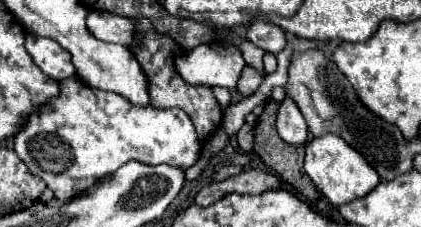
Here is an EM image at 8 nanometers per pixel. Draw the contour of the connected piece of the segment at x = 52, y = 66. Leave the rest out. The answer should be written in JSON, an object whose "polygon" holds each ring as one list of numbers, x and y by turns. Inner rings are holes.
{"polygon":[[27,34,27,50,33,56,33,62,53,80,61,82,65,78,75,76,75,66,71,62,71,54,61,48,51,38,41,38,35,34]]}

